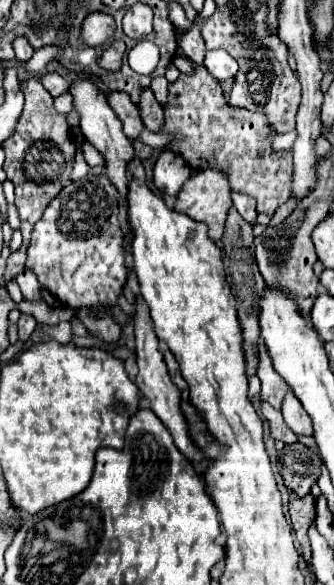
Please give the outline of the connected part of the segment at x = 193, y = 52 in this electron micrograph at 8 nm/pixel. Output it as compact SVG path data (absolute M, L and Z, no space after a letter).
M194 23L192 31L180 35L178 49L186 59L194 61L196 65L202 65L204 55L206 55L206 47L204 47L204 41L202 41L202 35L200 35L200 25Z

